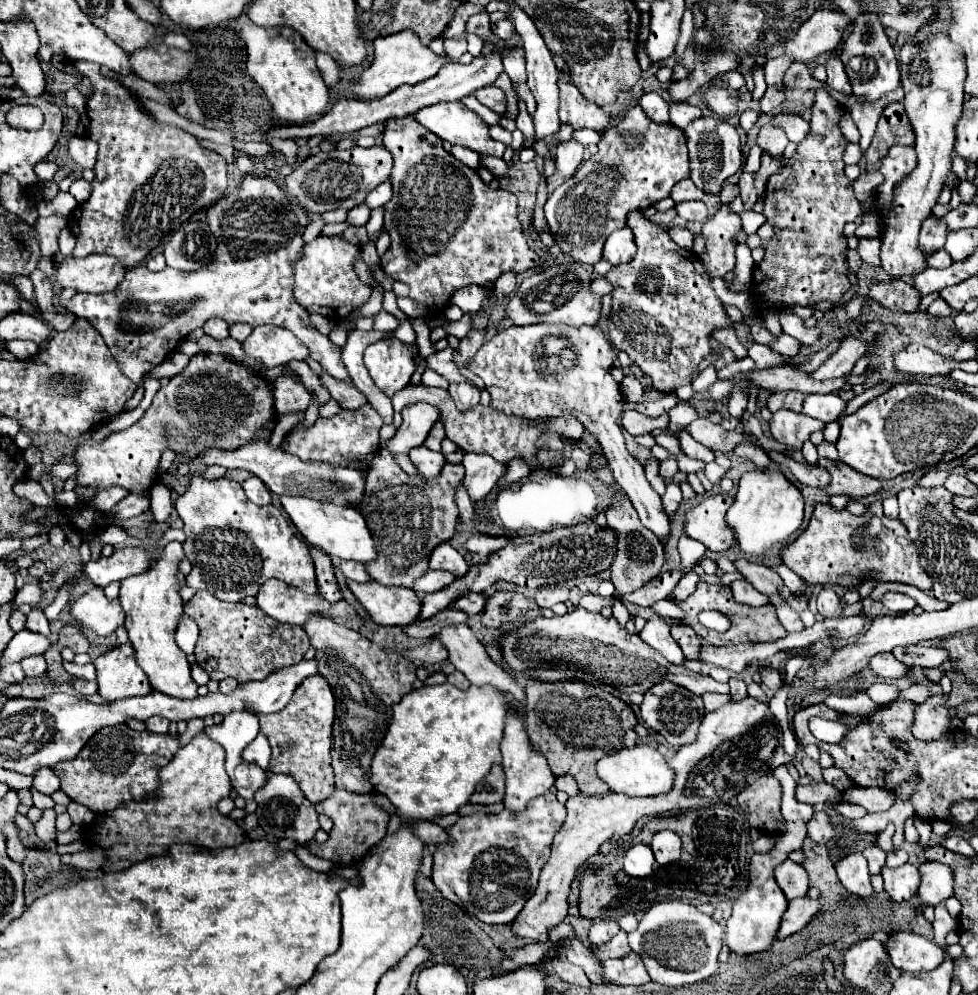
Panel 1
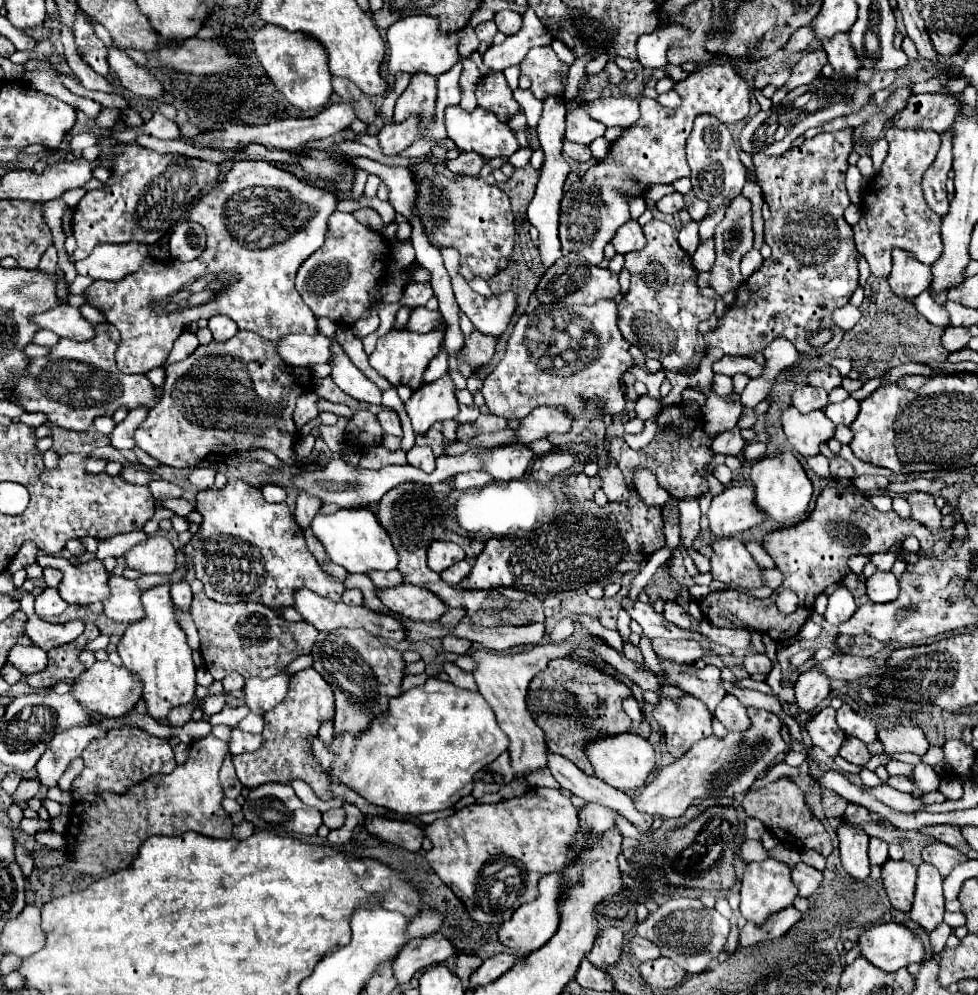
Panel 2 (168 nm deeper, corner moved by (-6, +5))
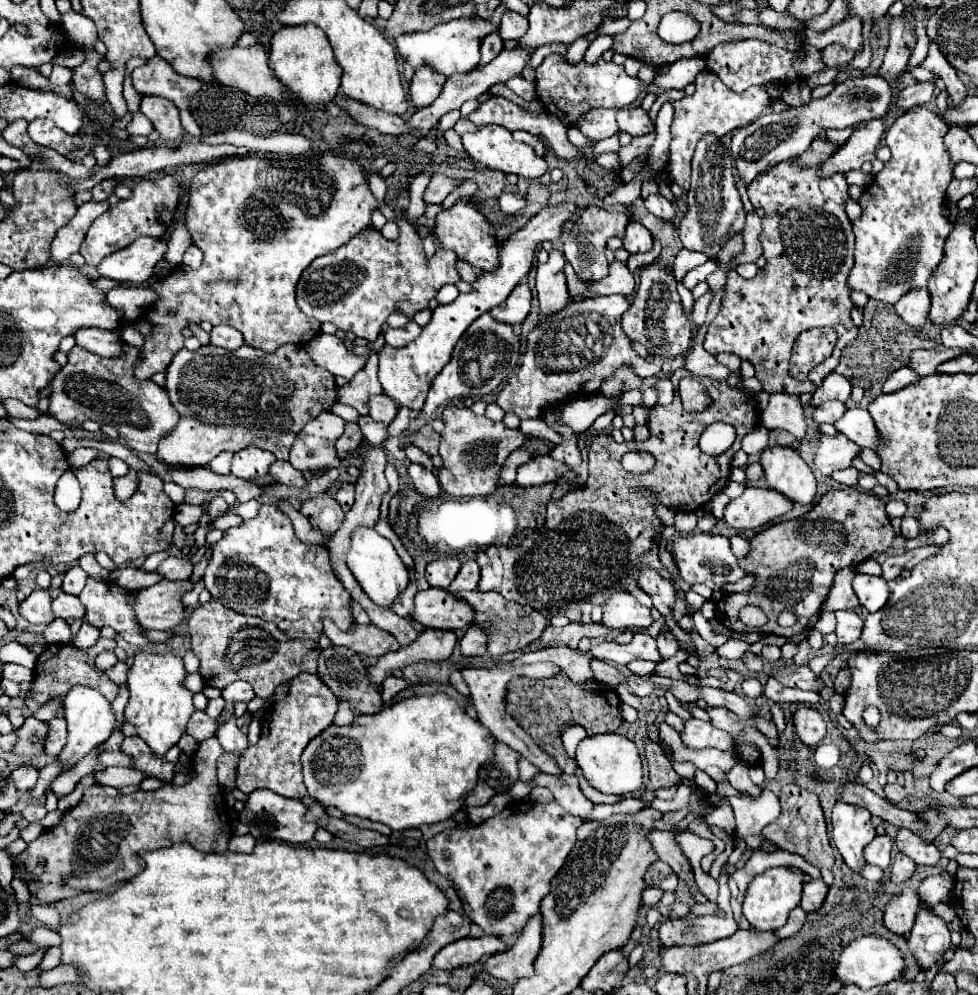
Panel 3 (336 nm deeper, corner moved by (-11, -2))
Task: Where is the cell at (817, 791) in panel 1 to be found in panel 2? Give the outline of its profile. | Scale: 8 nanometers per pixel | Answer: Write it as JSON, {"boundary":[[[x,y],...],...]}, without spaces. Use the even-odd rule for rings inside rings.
{"boundary":[[[861,786],[861,790],[863,792],[869,792],[877,800],[881,800],[883,804],[887,804],[889,808],[899,810],[899,812],[919,812],[919,810],[923,810],[923,804],[919,800],[913,800],[911,794],[897,792],[891,786],[875,786],[875,788]]]}

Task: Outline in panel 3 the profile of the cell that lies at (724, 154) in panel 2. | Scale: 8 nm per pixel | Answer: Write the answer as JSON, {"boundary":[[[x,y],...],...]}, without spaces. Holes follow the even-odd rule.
{"boundary":[[[708,135],[696,145],[692,159],[692,185],[688,189],[686,203],[688,211],[678,227],[684,249],[700,251],[710,259],[716,259],[718,249],[722,249],[722,241],[730,237],[730,233],[740,233],[744,229],[746,215],[734,183],[734,161],[716,135]]]}

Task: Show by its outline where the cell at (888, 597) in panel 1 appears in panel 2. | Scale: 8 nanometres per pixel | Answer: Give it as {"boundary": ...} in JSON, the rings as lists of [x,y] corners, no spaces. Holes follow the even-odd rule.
{"boundary":[[[875,572],[865,580],[867,596],[871,602],[893,602],[899,596],[899,582],[893,572]]]}

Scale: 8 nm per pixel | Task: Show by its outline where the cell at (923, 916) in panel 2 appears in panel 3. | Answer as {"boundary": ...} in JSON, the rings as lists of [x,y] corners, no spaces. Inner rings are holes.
{"boundary":[[[928,907],[918,911],[916,923],[908,937],[908,947],[918,961],[920,971],[934,967],[940,957],[950,949],[950,931],[946,923],[930,913]]]}

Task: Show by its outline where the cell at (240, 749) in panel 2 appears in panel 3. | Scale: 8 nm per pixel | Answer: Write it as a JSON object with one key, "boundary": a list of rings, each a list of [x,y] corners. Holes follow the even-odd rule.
{"boundary":[[[233,715],[226,723],[222,723],[216,731],[216,739],[228,753],[242,753],[248,747],[246,735],[236,725],[237,717]]]}

